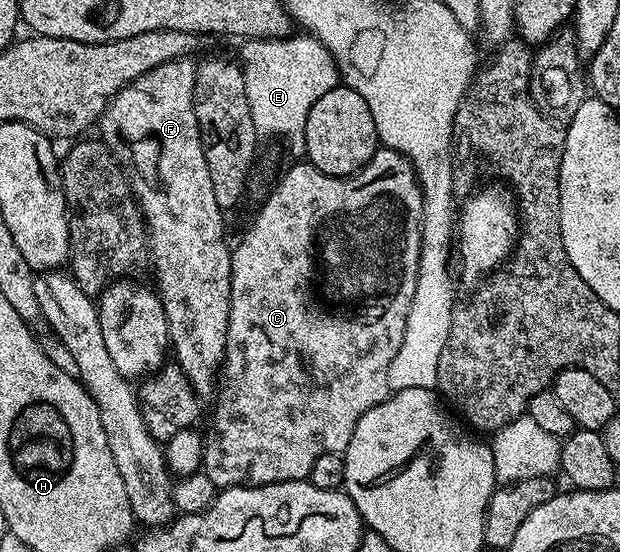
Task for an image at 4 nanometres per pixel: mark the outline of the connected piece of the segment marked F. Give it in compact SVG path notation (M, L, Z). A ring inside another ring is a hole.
M191 58L171 59L168 63L158 65L150 69L142 77L138 77L132 83L127 83L117 95L113 95L108 101L108 107L98 120L99 138L108 147L117 163L124 169L124 175L128 178L128 184L132 190L132 196L136 198L136 204L140 206L140 212L144 216L147 236L147 254L152 255L152 267L156 270L155 290L160 296L164 312L168 318L168 337L171 350L176 350L175 362L184 370L188 380L192 382L192 388L201 397L211 396L214 384L218 379L218 372L224 362L224 350L226 349L226 333L228 332L228 318L230 317L230 281L232 280L232 251L230 243L224 240L224 215L225 212L218 205L214 197L214 185L210 181L210 168L206 165L206 153L202 149L202 137L198 129L198 121L194 113L194 81L196 80L197 64Z

